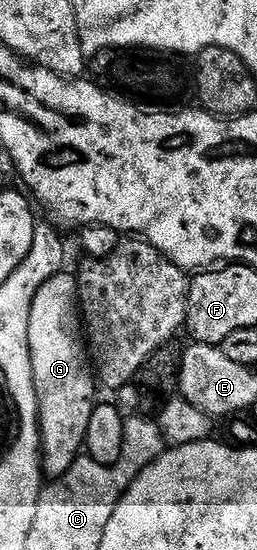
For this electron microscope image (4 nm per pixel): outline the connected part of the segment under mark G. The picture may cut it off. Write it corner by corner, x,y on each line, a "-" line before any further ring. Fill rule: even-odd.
62,271
56,274
59,281
51,277
42,282
29,313
29,355
35,367
43,407
43,434
39,436
41,468
51,479
63,478
84,452
85,443
77,443
73,435
69,435
69,409
79,411
79,397
83,399
83,393
97,391
96,374
89,364
89,353
85,348
85,333
82,328
79,330
81,305
79,301
71,305
72,281
67,281
70,274
-
51,301
59,301
59,305
51,309

